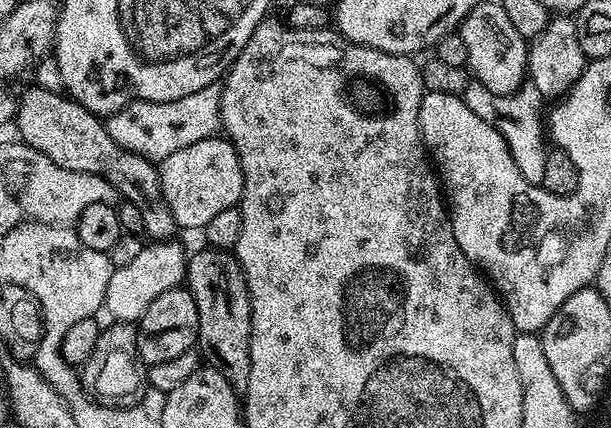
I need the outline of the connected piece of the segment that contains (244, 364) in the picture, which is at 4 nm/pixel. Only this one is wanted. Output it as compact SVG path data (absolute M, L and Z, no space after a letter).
M203 247L203 252L198 252L189 257L186 262L185 287L190 289L192 298L196 298L196 314L198 315L198 343L197 351L207 365L220 370L224 378L234 388L234 391L245 393L250 381L252 358L250 357L250 335L252 334L252 318L250 317L250 295L246 289L244 270L240 266L237 256L233 251L220 248Z

